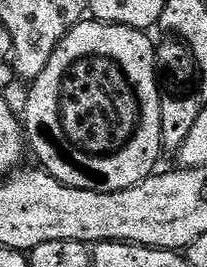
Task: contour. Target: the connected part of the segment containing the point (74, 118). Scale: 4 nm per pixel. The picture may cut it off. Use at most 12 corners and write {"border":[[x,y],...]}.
{"border":[[75,24],[31,81],[39,167],[126,190],[157,171],[147,31]]}

